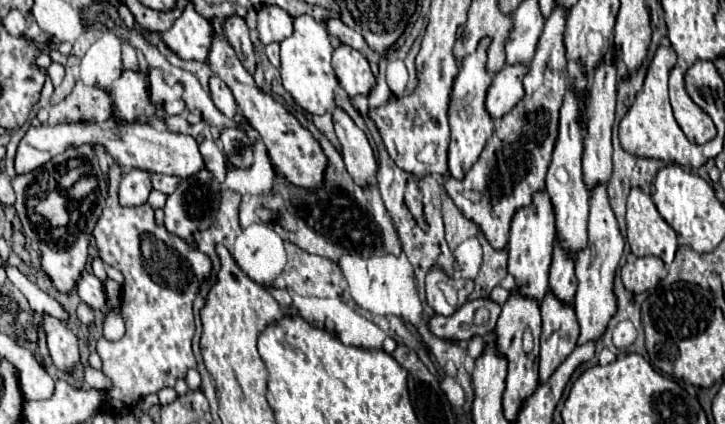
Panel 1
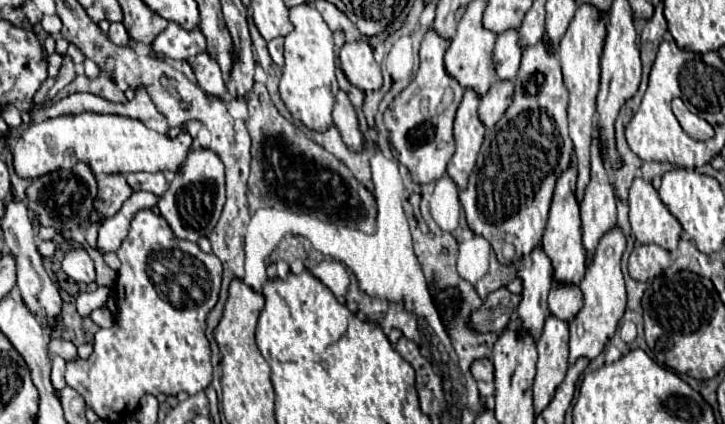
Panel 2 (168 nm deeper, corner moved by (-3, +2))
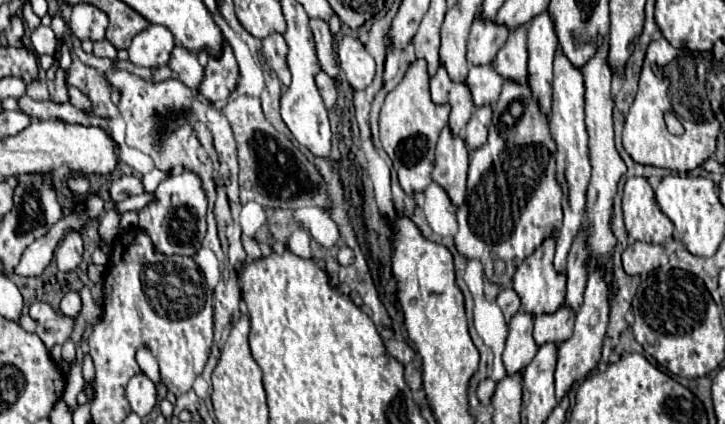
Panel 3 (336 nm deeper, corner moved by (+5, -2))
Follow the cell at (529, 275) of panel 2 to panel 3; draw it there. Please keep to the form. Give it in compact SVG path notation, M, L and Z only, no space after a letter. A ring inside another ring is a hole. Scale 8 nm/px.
M517 312L509 322L509 336L503 350L503 366L507 376L523 374L529 362L535 358L537 344L531 332L533 332L531 314Z

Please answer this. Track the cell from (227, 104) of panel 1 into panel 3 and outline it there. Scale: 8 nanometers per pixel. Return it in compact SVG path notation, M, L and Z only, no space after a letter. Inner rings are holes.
M177 44L169 58L169 68L177 74L177 78L189 86L199 88L199 80L203 80L203 66L197 62L197 56Z

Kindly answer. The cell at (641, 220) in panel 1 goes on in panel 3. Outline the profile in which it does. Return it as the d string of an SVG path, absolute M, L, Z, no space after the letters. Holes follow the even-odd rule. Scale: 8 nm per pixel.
M627 178L622 211L629 236L641 242L663 244L673 234L673 222L655 202L655 192L647 178Z

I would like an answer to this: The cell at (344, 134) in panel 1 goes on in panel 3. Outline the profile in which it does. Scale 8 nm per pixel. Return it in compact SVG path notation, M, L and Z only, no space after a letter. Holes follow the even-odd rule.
M319 70L315 76L315 84L317 84L317 90L319 90L325 106L333 108L335 100L337 100L337 92L335 92L335 84L333 84L331 76L327 76L323 70Z

